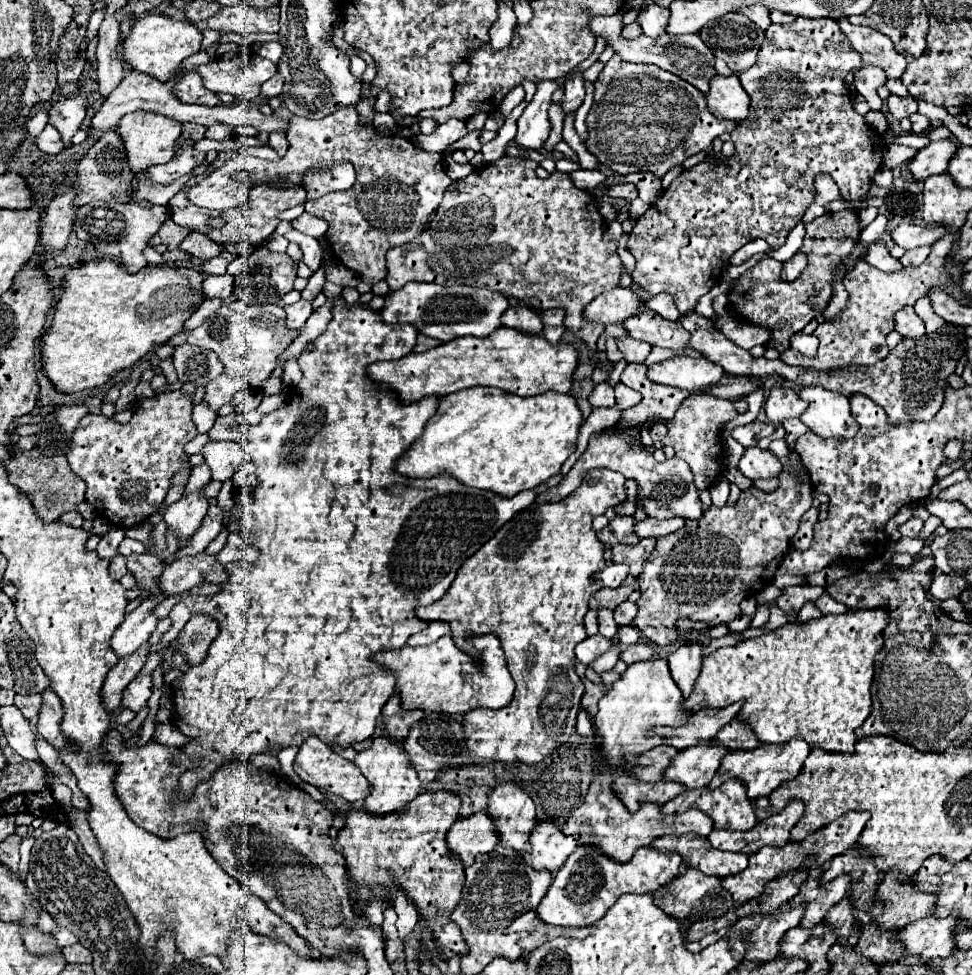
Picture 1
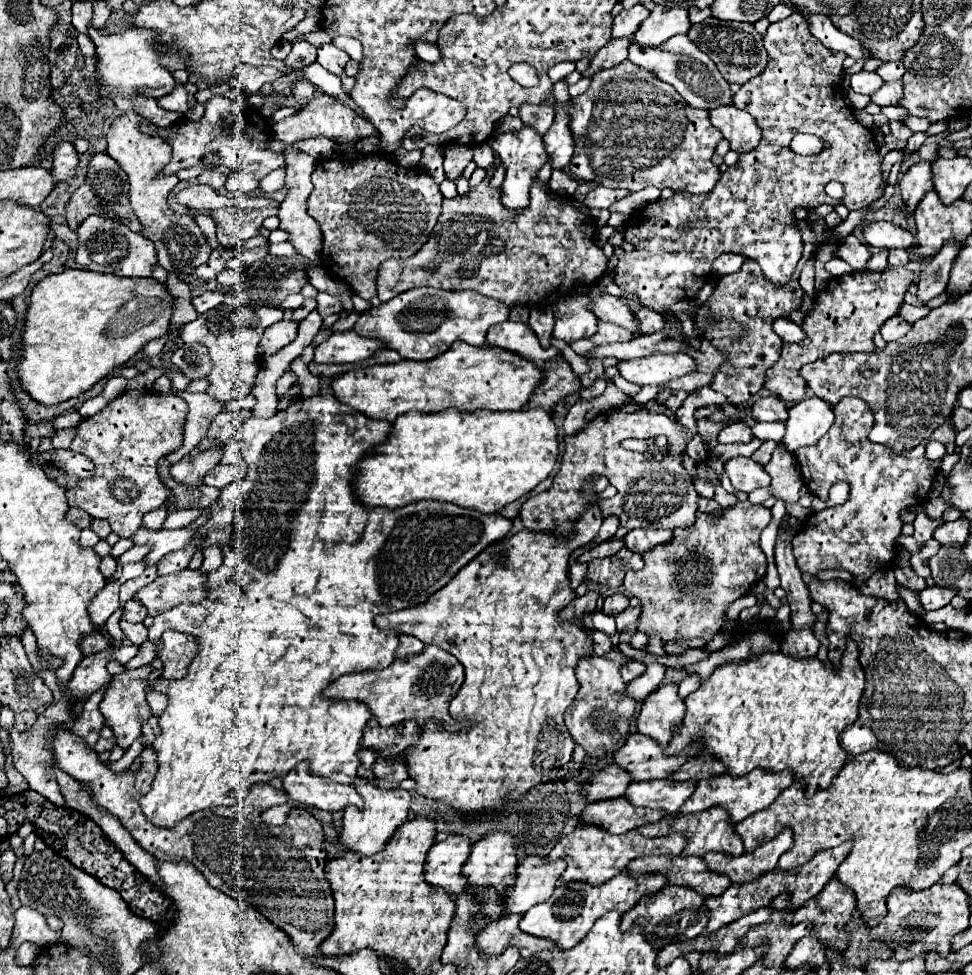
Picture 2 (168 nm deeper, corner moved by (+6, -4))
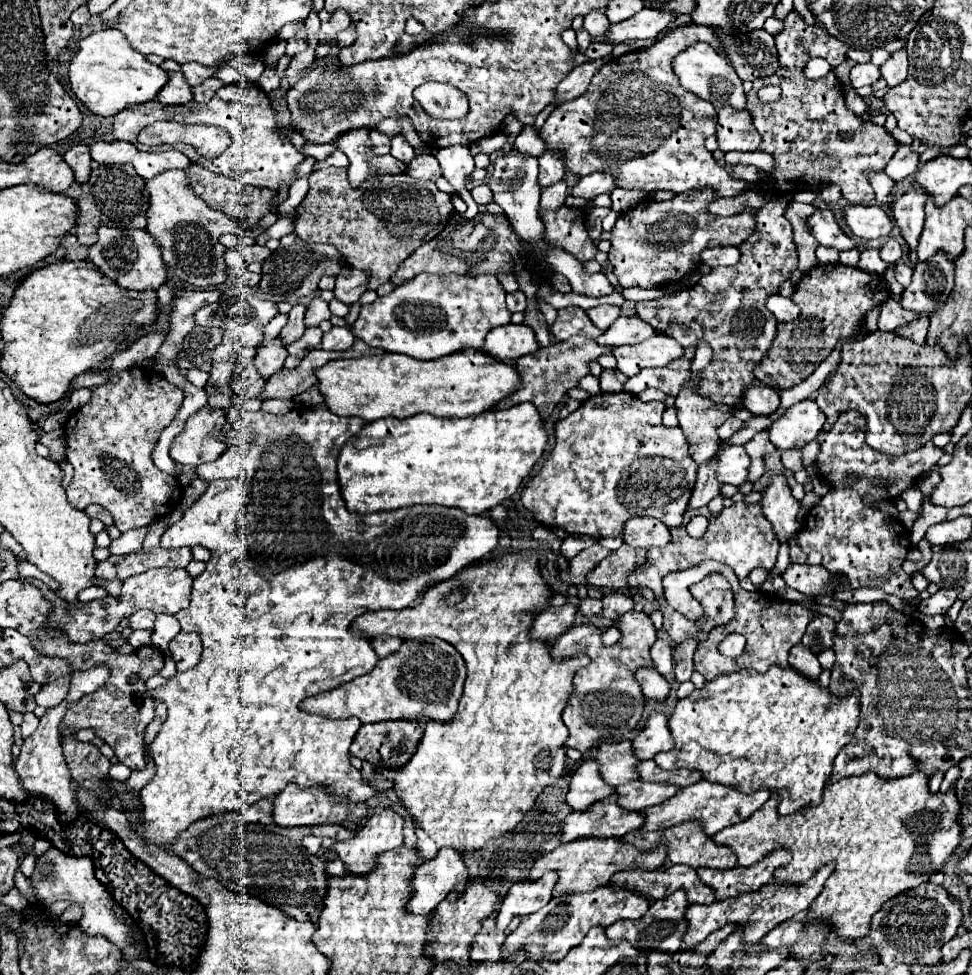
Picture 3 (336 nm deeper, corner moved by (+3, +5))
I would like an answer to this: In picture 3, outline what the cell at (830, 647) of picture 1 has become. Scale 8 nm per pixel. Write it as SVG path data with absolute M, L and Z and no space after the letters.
M769 667L767 673L757 673L757 671L737 671L737 673L727 673L727 675L717 675L713 681L707 681L703 689L695 689L689 697L679 699L677 707L669 719L669 729L671 735L675 737L675 747L667 753L659 753L655 755L655 763L661 765L661 769L679 769L679 767L687 767L687 769L699 769L703 771L703 777L707 781L715 781L715 783L723 783L723 785L733 785L737 789L741 789L743 793L751 793L757 789L769 789L769 791L777 791L781 795L781 803L779 803L779 813L781 815L789 815L805 805L817 805L821 801L821 793L823 787L827 783L827 779L831 777L833 771L833 761L837 757L837 753L851 741L851 735L855 733L859 725L859 691L853 691L847 697L837 697L831 693L829 687L821 687L821 683L817 679L807 679L805 675L801 675L799 671L795 671L793 667Z

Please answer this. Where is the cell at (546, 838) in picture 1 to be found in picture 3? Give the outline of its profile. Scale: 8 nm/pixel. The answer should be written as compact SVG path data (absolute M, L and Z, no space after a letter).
M547 871L537 881L523 879L513 883L497 913L497 927L505 929L515 915L529 915L533 911L539 911L543 905L547 905L555 883L557 883L555 871Z

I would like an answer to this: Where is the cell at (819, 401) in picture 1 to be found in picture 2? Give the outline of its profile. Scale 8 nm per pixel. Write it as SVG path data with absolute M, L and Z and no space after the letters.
M816 396L804 398L788 410L786 434L782 436L780 444L794 454L800 446L816 444L816 440L830 430L832 422L834 412L830 404L824 404L824 400Z

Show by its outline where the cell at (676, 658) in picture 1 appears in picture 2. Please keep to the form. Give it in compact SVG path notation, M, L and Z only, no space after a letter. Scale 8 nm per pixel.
M666 684L662 688L658 688L656 694L650 694L644 704L642 704L642 710L640 710L640 716L636 720L636 728L640 734L656 740L662 748L668 746L668 742L672 740L672 736L676 734L676 728L680 726L684 718L684 700L678 696L678 686L674 684Z

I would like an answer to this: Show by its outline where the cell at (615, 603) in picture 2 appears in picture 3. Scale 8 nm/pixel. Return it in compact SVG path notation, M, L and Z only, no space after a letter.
M611 591L603 597L603 615L611 621L615 621L619 615L631 611L635 607L633 597L621 593L621 591Z

